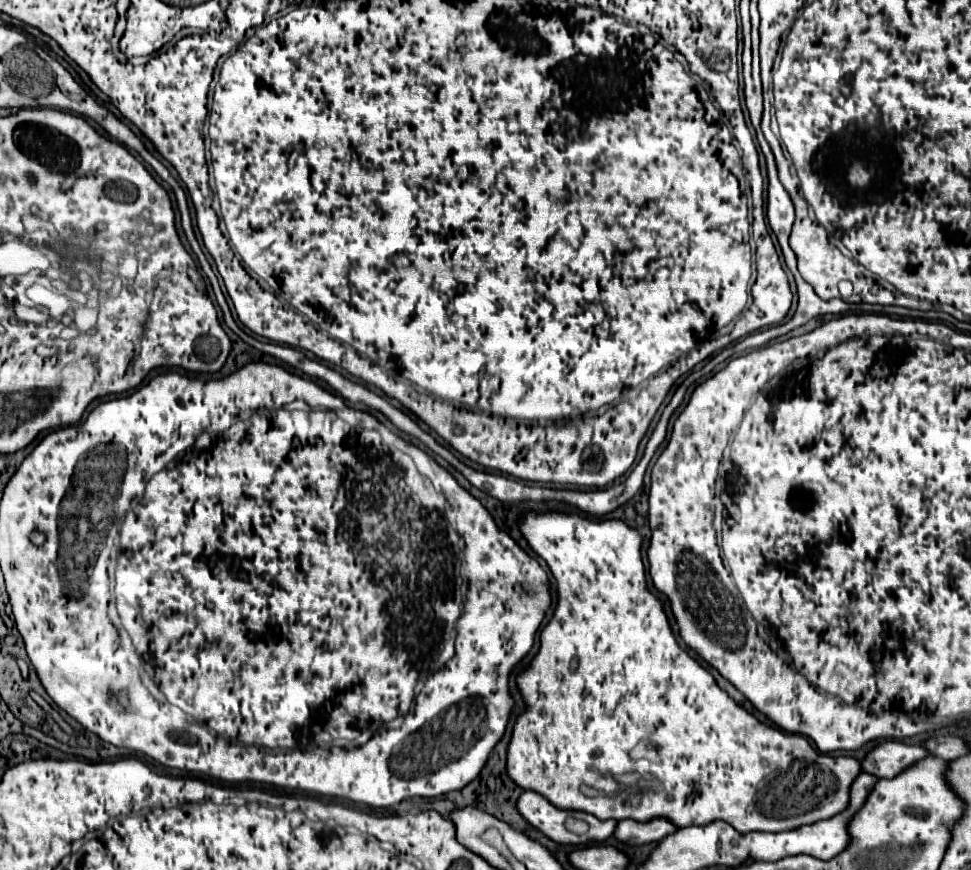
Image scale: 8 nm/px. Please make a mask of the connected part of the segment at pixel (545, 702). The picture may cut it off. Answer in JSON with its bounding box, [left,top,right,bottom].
[506,511,860,833]

